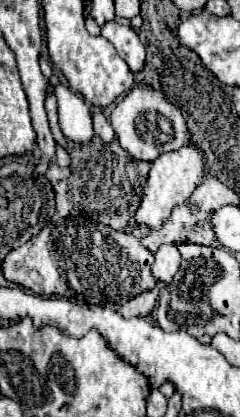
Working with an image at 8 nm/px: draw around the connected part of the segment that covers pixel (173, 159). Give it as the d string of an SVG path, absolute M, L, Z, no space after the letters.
M183 146L177 152L167 152L161 154L157 160L151 162L151 170L143 188L143 196L141 202L137 206L137 212L133 214L133 224L125 226L125 232L135 232L141 228L149 228L149 230L157 230L163 220L171 214L171 210L185 202L191 192L201 184L203 180L203 168L205 168L205 158L203 152L199 148L191 148L191 146Z

